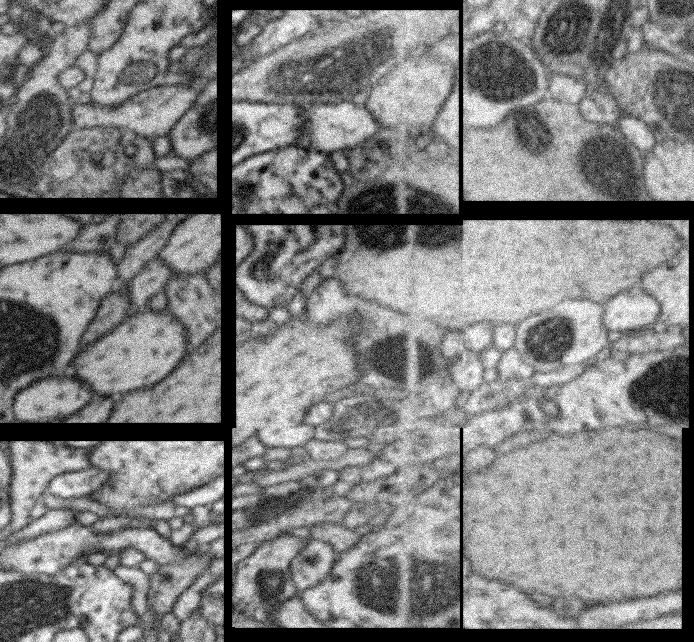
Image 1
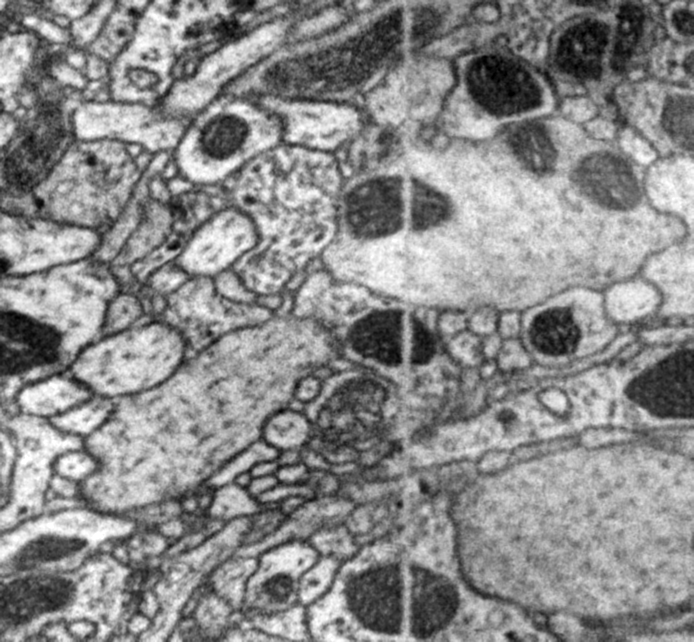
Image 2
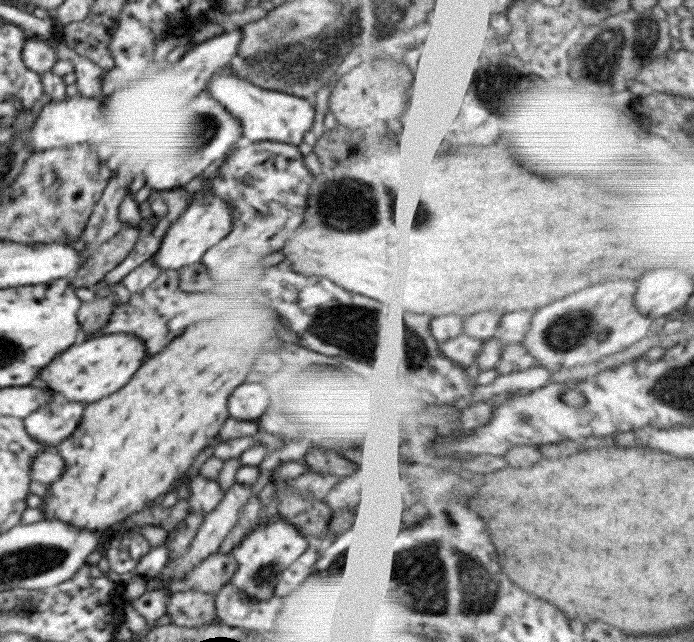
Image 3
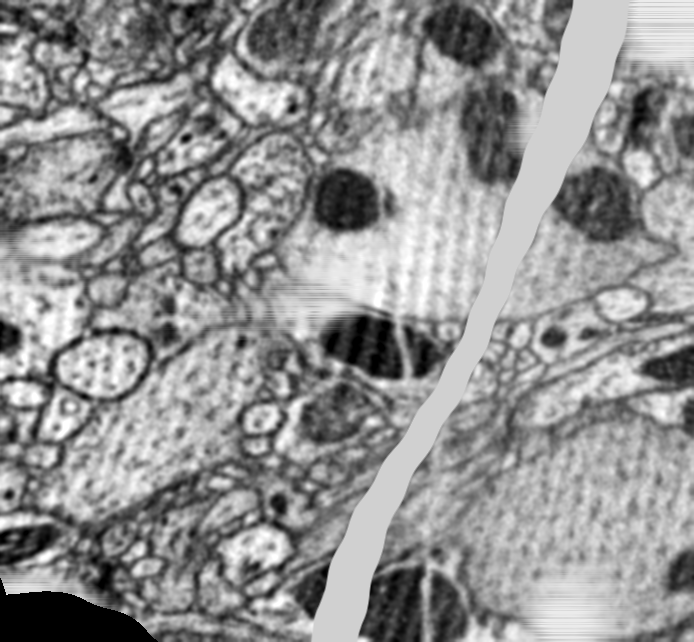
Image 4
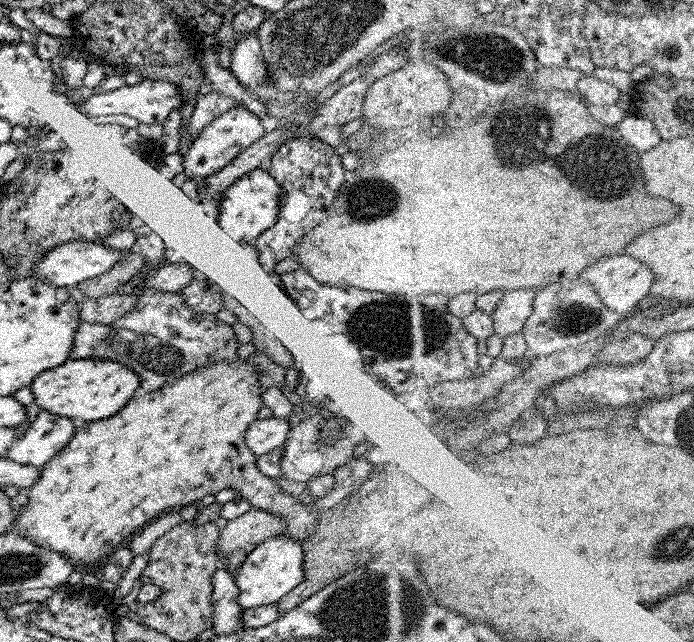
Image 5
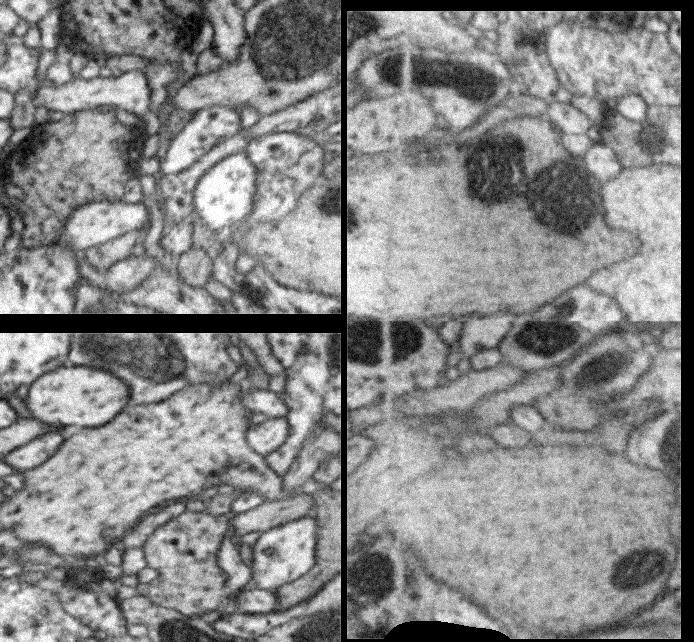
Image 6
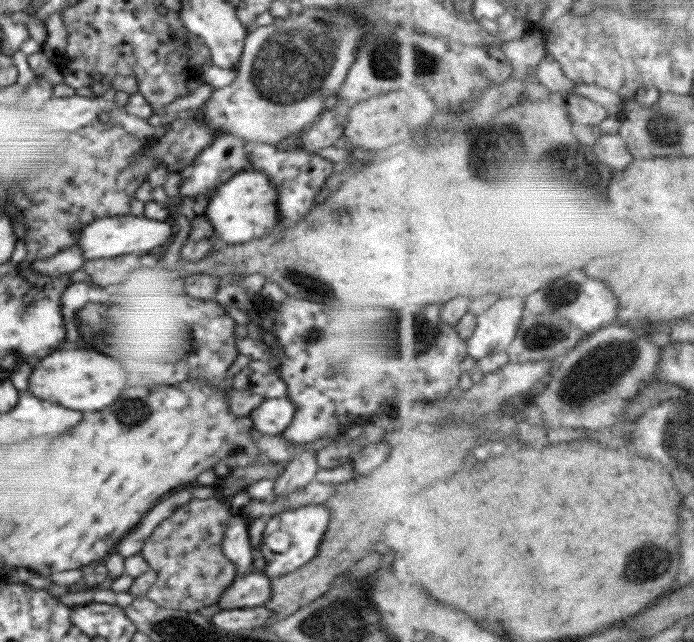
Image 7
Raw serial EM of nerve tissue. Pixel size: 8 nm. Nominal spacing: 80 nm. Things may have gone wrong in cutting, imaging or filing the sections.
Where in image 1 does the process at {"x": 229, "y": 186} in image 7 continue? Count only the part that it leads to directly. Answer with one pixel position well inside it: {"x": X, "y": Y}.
{"x": 196, "y": 244}

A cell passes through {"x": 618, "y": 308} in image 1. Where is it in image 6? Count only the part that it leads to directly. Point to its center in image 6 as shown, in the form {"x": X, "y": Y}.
{"x": 598, "y": 320}

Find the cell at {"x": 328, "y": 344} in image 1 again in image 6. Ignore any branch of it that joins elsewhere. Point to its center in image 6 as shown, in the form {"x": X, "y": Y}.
{"x": 92, "y": 489}

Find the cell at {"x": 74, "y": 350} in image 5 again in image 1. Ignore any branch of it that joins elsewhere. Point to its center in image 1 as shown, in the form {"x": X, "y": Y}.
{"x": 193, "y": 300}

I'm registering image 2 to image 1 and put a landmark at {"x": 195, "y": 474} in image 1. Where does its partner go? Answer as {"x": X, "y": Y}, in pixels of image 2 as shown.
{"x": 208, "y": 454}

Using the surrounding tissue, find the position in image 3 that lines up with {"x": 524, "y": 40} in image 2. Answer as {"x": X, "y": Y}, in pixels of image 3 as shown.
{"x": 536, "y": 53}

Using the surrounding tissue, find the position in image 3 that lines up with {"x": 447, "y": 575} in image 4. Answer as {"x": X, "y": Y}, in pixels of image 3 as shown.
{"x": 467, "y": 547}

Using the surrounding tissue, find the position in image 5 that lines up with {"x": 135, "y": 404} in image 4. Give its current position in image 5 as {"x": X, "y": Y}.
{"x": 129, "y": 422}

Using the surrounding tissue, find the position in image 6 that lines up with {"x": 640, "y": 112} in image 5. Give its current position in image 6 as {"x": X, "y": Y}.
{"x": 609, "y": 140}

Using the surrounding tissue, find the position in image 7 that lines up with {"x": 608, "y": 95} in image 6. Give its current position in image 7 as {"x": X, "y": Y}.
{"x": 624, "y": 85}

